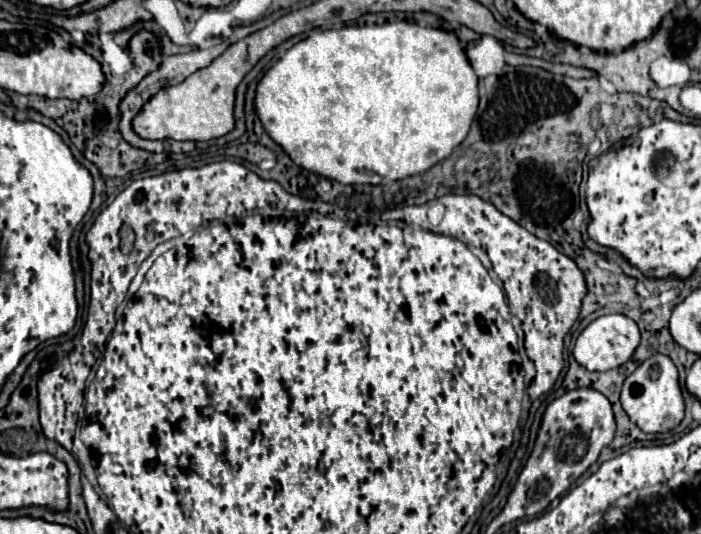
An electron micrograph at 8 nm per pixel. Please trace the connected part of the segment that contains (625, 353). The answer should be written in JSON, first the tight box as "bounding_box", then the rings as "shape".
{"bounding_box":[574,316,640,372],"shape":[[[600,316],[594,322],[590,322],[584,332],[578,336],[574,346],[574,358],[589,371],[603,372],[610,368],[618,368],[626,363],[626,360],[634,354],[634,350],[640,344],[640,330],[636,322],[628,316]]]}

